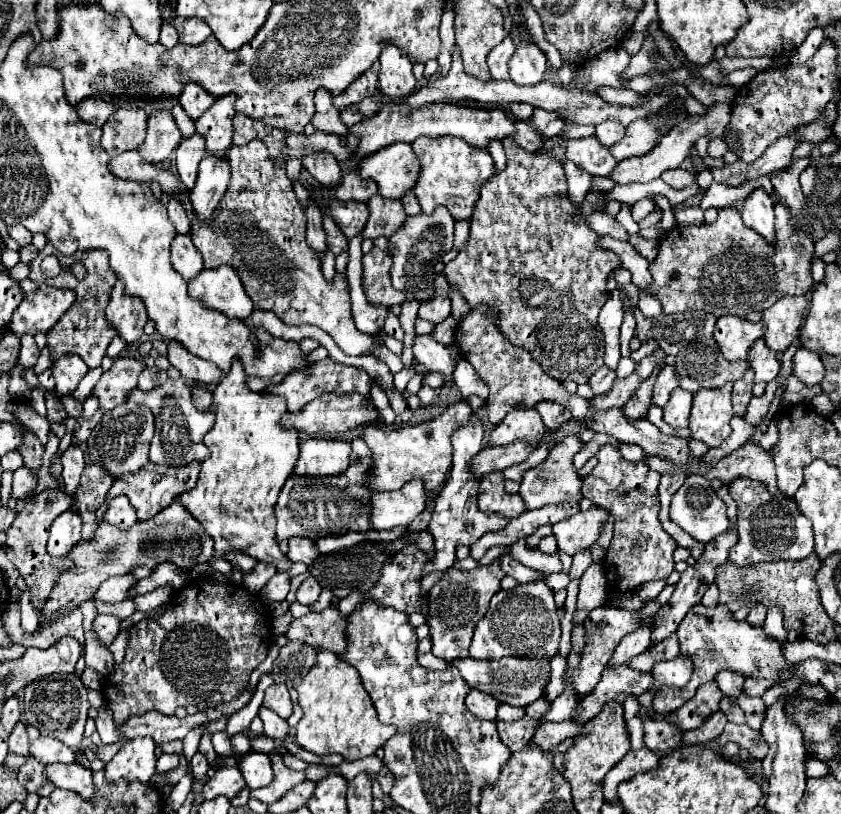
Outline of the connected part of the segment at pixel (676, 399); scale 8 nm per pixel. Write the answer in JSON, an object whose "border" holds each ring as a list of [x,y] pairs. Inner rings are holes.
{"border":[[[674,390],[670,402],[664,408],[664,420],[674,428],[686,428],[690,420],[690,408],[692,408],[692,394],[688,390]]]}

